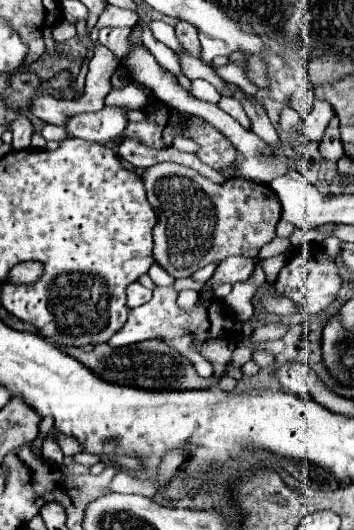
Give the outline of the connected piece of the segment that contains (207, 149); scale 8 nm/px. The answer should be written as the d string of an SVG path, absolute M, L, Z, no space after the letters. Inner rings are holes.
M154 104L154 106L148 106L146 120L148 120L148 124L128 124L124 134L120 138L116 138L114 144L120 144L126 138L136 138L136 140L140 140L140 142L144 142L146 146L152 146L152 148L170 148L176 136L184 136L184 138L190 138L198 144L196 156L204 164L212 166L214 170L222 170L236 160L234 144L230 140L226 140L226 136L220 130L216 130L212 124L208 124L206 120L202 120L198 116L178 112L178 110L174 110L172 106L166 106L166 104Z

